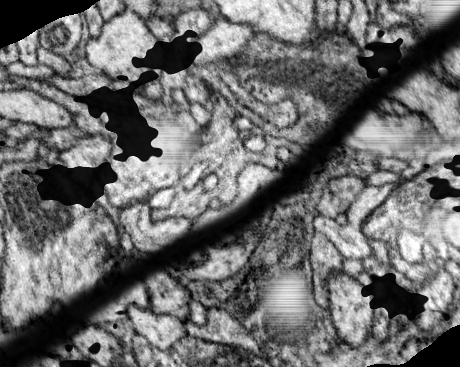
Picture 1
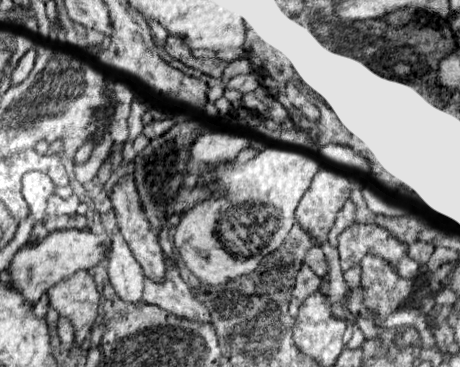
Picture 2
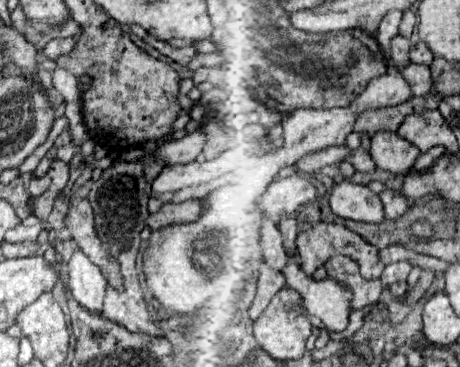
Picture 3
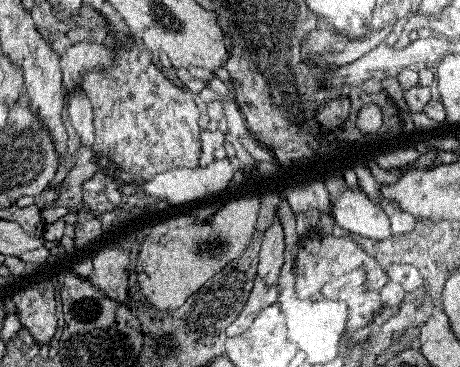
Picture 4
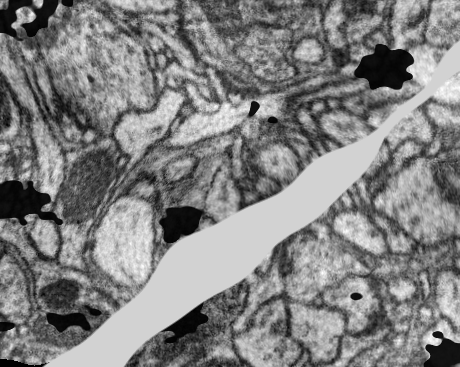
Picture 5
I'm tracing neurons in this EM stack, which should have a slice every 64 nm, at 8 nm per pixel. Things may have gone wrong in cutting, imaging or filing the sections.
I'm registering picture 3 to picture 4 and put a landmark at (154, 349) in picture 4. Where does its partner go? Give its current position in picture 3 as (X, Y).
(180, 359)

